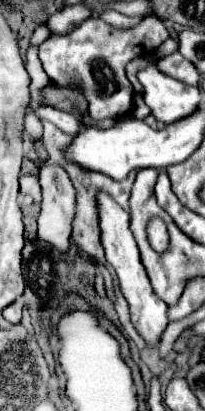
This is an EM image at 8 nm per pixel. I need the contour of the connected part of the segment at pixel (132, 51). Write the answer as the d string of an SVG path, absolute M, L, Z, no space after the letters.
M145 16L129 30L115 30L99 18L87 18L79 28L65 36L49 36L39 46L39 60L47 76L57 84L81 90L89 104L89 116L99 122L127 116L133 110L133 86L127 82L125 66L141 52L157 50L169 38L167 28L157 16Z

